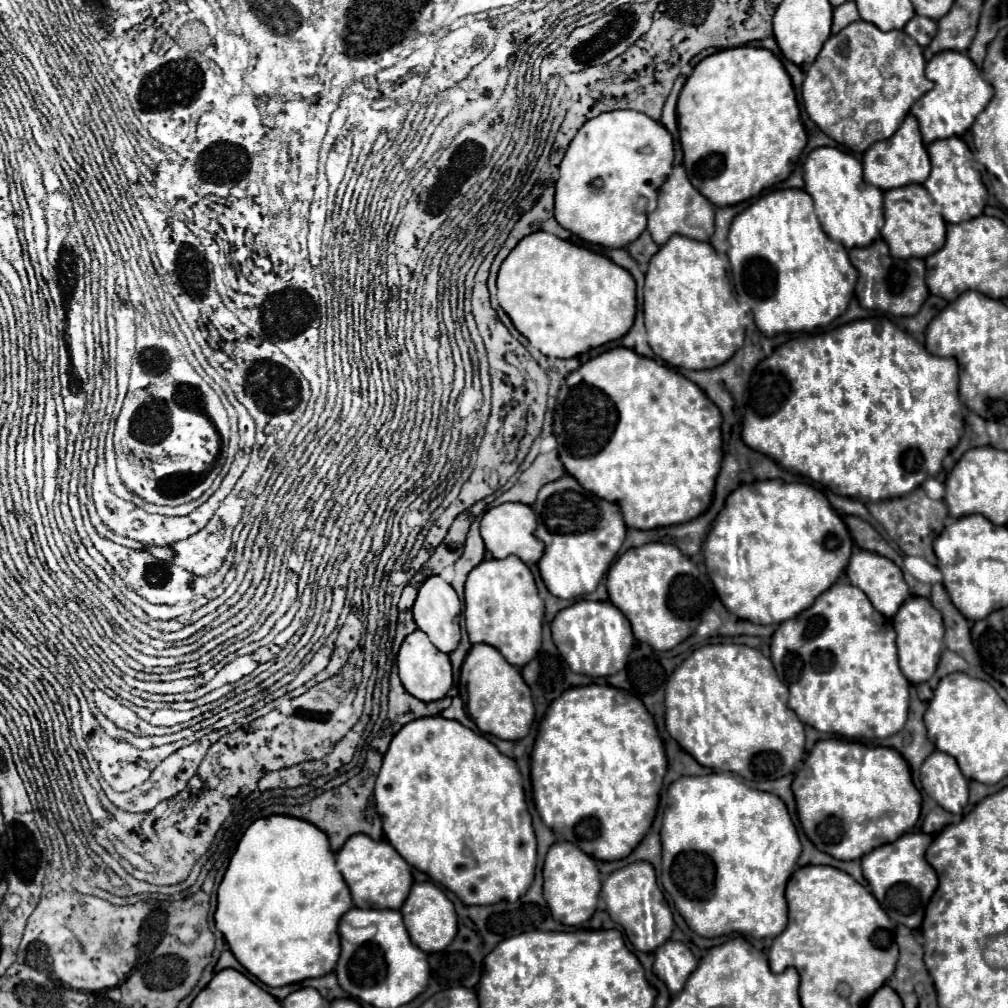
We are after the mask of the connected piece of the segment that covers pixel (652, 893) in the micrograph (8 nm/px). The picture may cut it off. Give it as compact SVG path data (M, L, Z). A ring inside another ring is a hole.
M636 861L610 873L608 879L602 883L598 908L606 911L614 923L624 927L626 937L630 939L636 951L652 953L656 947L660 947L660 943L666 943L672 935L672 911L664 899L664 893L656 885L654 867L646 861Z

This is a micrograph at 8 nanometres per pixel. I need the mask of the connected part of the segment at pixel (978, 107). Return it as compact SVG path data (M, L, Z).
M942 51L940 55L934 55L934 59L926 65L926 77L934 83L934 87L910 107L910 113L920 123L922 141L926 145L936 139L960 137L962 133L966 133L972 127L976 115L988 105L994 95L992 85L980 75L972 59L968 59L968 55L960 51Z

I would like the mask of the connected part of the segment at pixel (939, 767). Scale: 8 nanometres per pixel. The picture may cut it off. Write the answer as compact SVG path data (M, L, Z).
M934 751L920 769L922 789L940 807L950 813L962 813L968 803L968 779L962 775L956 759Z

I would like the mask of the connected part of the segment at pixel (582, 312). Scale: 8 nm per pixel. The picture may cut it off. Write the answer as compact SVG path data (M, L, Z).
M538 231L524 237L504 259L498 273L498 303L542 355L570 359L630 331L636 315L636 283L610 259Z

